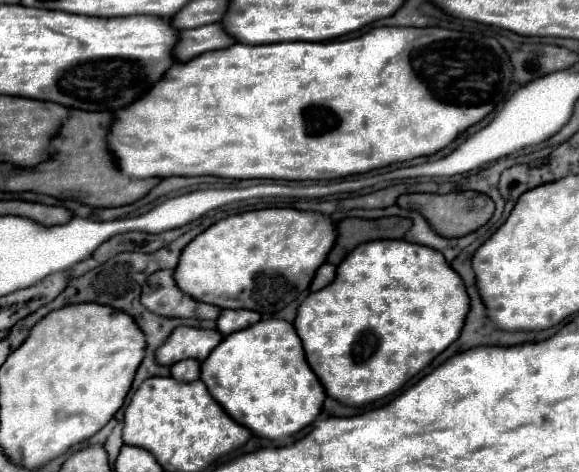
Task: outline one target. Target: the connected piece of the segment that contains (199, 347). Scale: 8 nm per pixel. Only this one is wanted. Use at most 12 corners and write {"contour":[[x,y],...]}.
{"contour":[[178,327],[158,349],[160,365],[204,361],[218,329]]}

